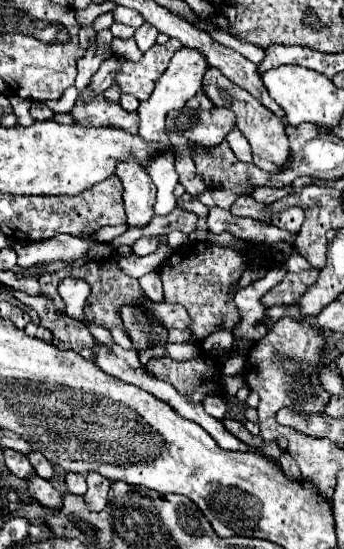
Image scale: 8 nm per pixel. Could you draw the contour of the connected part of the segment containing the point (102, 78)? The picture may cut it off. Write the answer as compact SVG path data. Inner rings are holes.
M116 56L102 62L100 70L92 76L92 82L88 84L88 88L92 90L92 96L104 92L106 88L110 88L114 84L114 72L116 70L118 70L118 58Z

